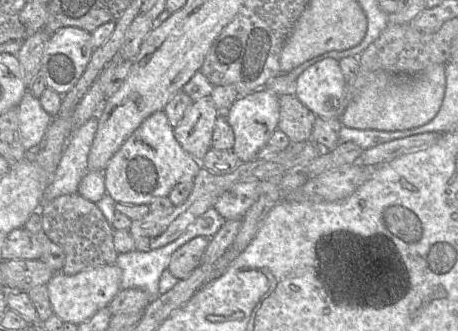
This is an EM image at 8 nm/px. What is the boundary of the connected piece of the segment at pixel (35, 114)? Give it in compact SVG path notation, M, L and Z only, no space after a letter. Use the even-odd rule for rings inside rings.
M30 91L25 92L17 108L20 140L26 153L39 145L53 117Z

